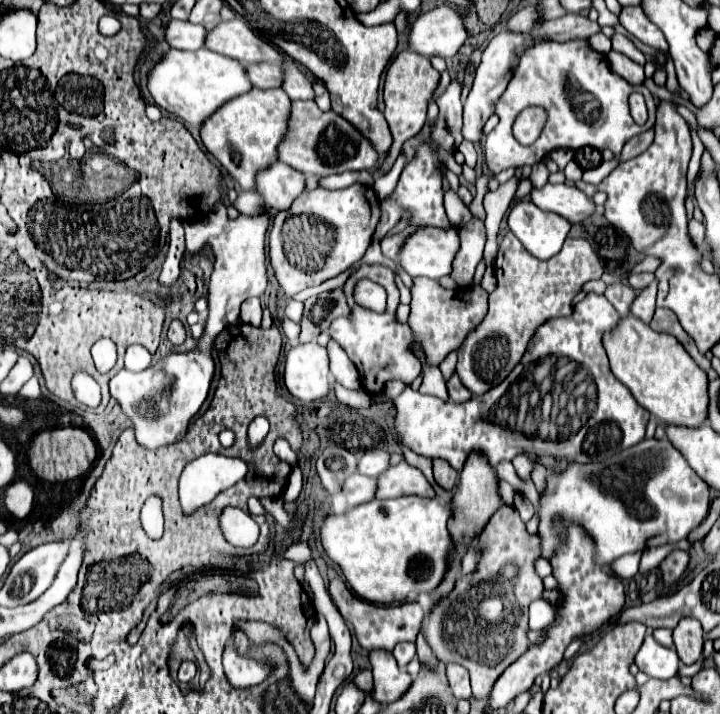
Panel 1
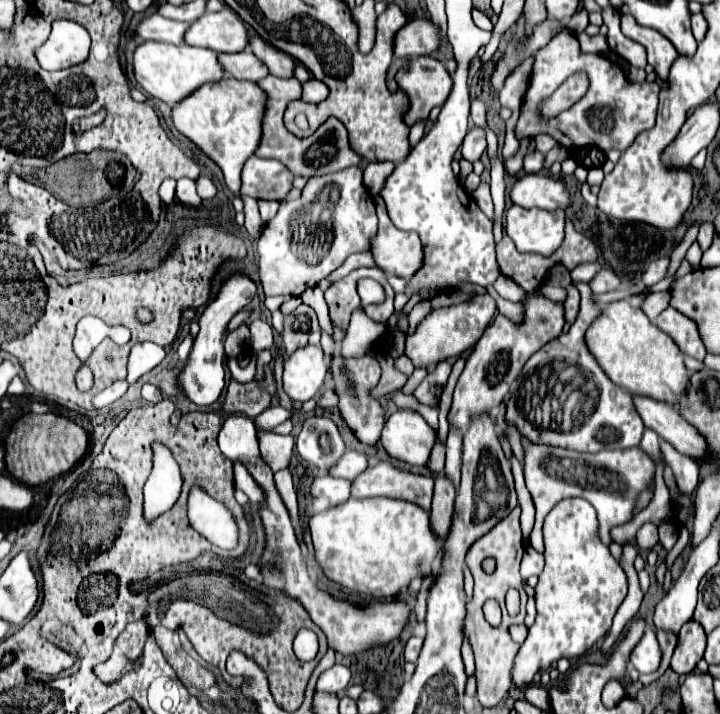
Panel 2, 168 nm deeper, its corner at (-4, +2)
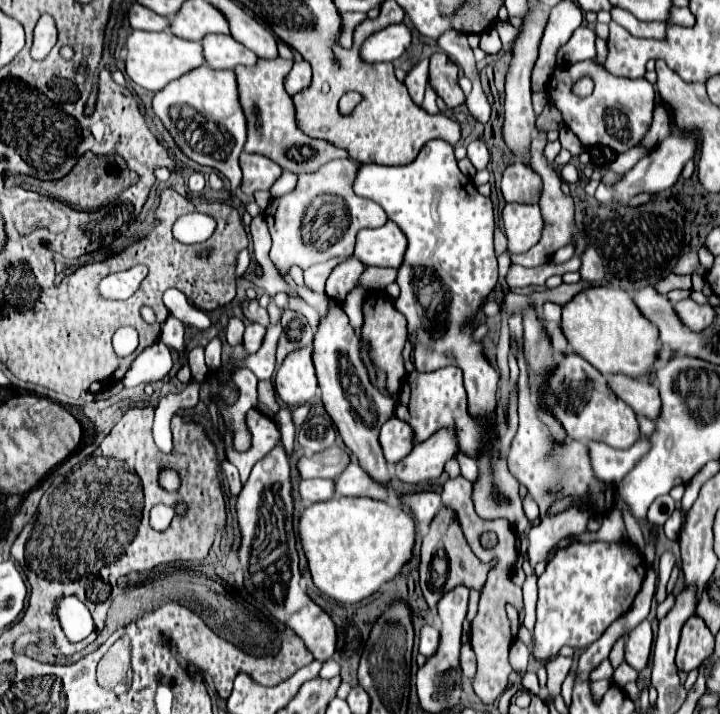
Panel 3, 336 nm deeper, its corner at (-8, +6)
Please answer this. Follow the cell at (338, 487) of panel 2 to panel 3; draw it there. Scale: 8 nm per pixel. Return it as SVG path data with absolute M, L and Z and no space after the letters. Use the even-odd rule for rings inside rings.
M309 477L300 479L299 493L307 503L317 503L317 501L329 501L335 495L335 481L325 479L325 477Z

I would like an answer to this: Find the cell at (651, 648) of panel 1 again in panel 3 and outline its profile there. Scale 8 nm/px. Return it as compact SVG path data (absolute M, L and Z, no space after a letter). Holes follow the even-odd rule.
M643 621L641 625L637 625L629 637L627 637L627 645L625 645L625 661L641 671L649 665L651 659L651 649L653 649L653 631L651 631L651 623Z

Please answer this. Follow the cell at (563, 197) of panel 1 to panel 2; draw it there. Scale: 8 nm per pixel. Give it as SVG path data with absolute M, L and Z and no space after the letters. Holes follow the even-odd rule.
M523 173L511 187L509 197L515 205L525 209L537 207L553 211L557 207L565 209L569 205L569 193L565 185L543 173Z

